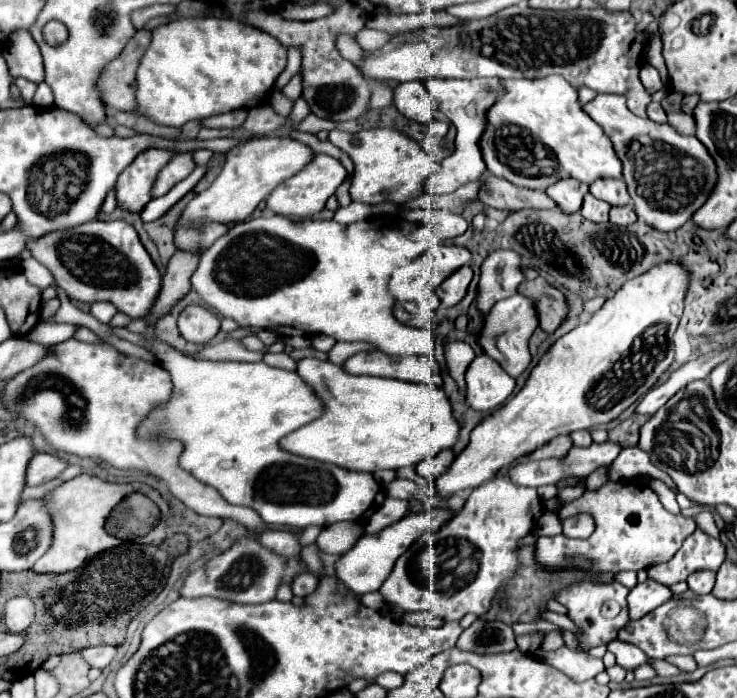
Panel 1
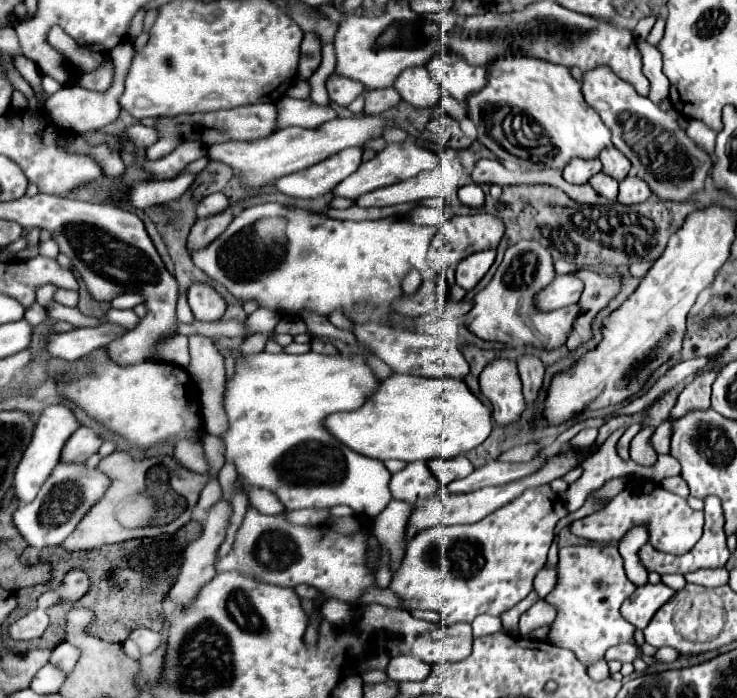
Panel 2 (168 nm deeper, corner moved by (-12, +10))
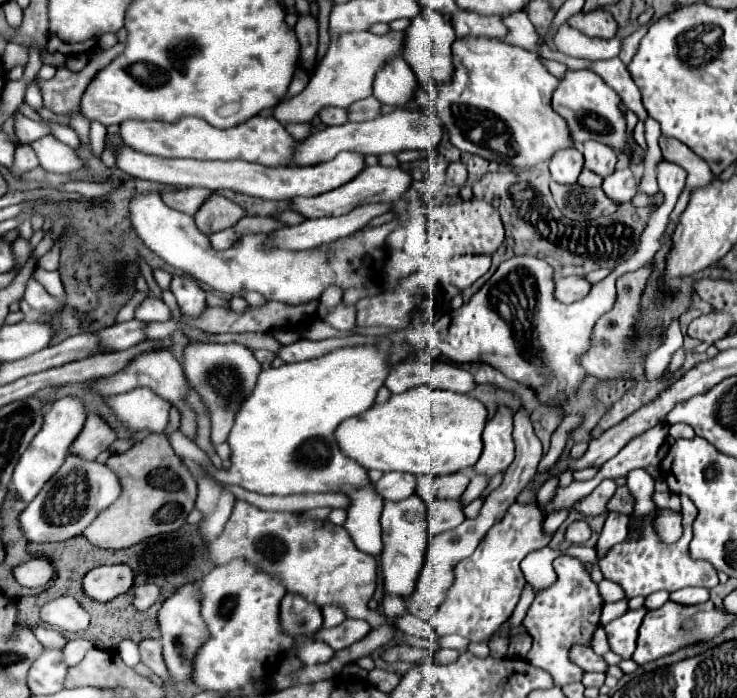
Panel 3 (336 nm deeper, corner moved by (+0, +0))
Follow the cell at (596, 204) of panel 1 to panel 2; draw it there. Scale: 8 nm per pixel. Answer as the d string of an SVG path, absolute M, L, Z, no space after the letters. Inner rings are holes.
M600 171L590 179L590 185L596 189L596 193L606 197L608 201L616 201L616 193L618 193L618 181L616 179L612 179Z

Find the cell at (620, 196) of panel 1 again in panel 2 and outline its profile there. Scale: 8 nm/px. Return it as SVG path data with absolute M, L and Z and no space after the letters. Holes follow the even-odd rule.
M616 147L604 149L598 159L602 161L602 171L614 177L616 181L622 181L630 171L630 161Z

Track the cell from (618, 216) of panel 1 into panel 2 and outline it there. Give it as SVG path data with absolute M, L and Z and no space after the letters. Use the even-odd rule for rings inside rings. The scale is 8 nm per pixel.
M626 177L626 179L620 181L618 201L622 205L638 205L640 201L646 201L650 195L652 195L652 191L638 177Z

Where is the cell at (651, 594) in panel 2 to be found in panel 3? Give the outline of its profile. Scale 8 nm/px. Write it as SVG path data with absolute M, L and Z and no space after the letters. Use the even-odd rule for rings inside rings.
M640 607L636 611L628 611L626 615L614 619L604 627L612 653L620 655L622 659L632 659L632 653L636 649L638 627L644 615L646 615L646 607Z

